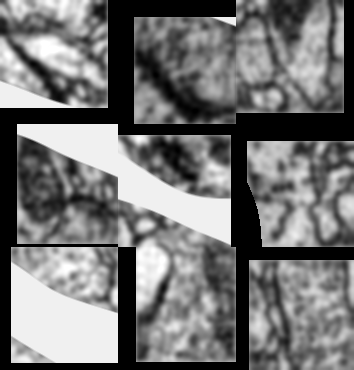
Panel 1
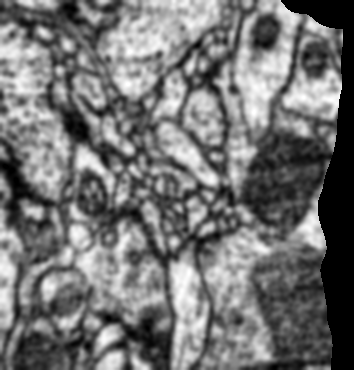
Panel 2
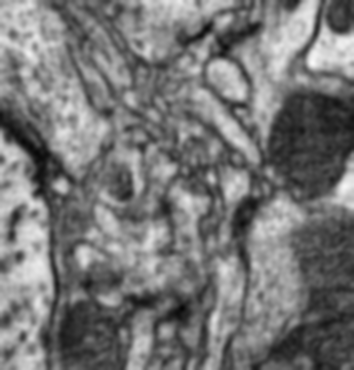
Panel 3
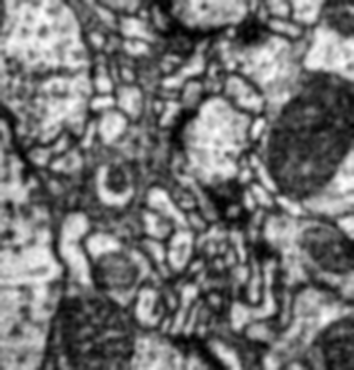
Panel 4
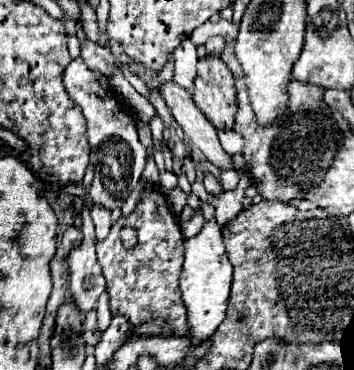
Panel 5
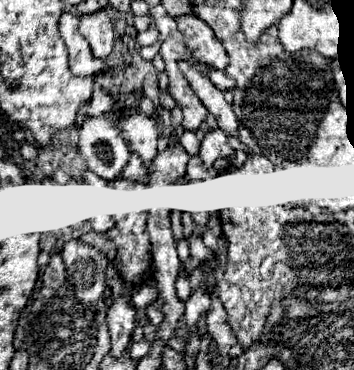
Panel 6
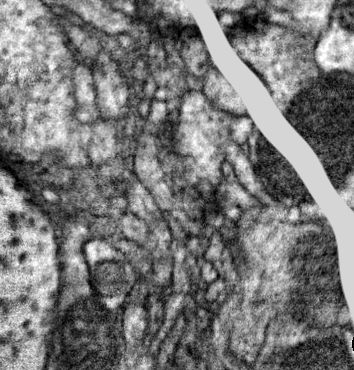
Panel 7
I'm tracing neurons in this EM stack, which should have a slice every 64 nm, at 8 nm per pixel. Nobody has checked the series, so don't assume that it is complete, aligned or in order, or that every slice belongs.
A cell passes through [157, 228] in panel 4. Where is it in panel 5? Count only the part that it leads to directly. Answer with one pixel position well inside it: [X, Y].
[103, 223]

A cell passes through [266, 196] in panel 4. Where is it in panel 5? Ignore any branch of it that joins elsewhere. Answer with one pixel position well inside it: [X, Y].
[213, 187]

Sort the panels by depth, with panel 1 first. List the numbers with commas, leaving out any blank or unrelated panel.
1, 5, 2, 3, 6, 7, 4

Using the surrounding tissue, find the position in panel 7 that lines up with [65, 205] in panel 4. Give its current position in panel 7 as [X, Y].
[64, 212]

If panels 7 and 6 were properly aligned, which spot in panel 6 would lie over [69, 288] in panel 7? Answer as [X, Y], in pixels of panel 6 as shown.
[46, 286]

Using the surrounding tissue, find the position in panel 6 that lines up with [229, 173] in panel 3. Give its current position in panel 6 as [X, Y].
[205, 133]

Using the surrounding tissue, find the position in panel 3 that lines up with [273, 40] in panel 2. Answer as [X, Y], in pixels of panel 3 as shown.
[296, 5]

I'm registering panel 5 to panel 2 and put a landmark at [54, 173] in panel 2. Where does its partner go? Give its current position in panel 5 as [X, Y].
[77, 155]

